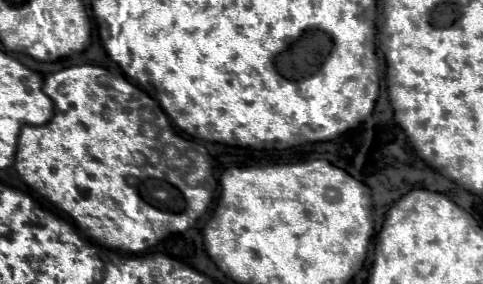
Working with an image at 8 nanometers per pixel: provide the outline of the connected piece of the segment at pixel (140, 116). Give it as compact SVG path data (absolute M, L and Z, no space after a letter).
M76 65L76 67L68 67L62 69L58 73L52 73L44 79L44 93L54 101L54 117L50 123L42 125L42 127L32 127L26 125L22 127L20 139L18 139L18 151L16 151L16 171L20 173L20 177L26 181L26 185L30 185L34 191L38 191L42 197L46 197L48 201L52 201L58 209L62 209L64 213L68 213L75 225L92 241L102 247L110 247L110 249L118 249L118 251L130 251L130 253L140 253L146 251L150 247L154 247L156 243L160 243L160 239L166 239L172 233L182 233L188 227L192 227L198 217L204 215L204 211L208 209L214 191L218 187L216 179L214 179L214 171L212 171L212 163L210 163L210 155L206 151L206 147L198 141L190 141L184 135L176 135L176 129L170 129L172 123L168 119L168 115L162 111L162 107L158 105L158 101L154 101L148 93L144 93L140 87L134 87L128 79L118 79L112 77L104 67L98 65Z

